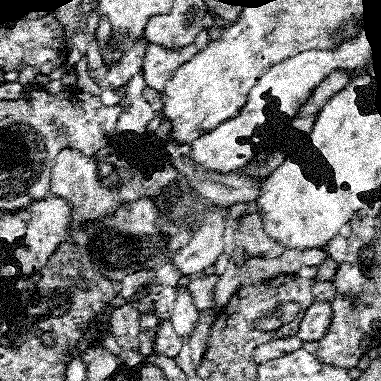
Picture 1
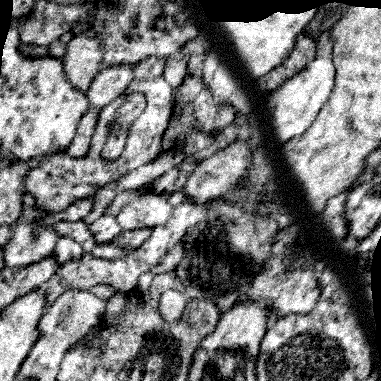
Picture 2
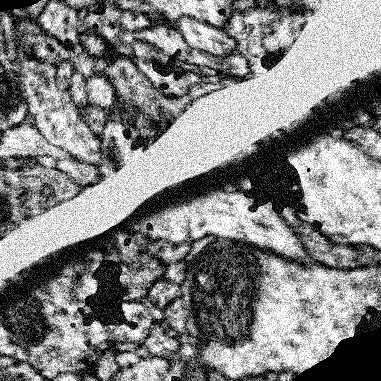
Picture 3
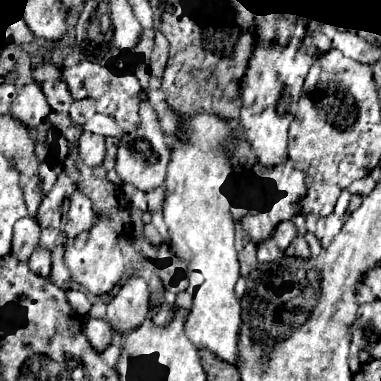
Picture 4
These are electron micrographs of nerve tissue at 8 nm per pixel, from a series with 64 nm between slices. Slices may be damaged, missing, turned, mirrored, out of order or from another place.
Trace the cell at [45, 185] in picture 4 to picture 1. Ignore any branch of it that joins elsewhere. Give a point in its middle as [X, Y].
[266, 350]

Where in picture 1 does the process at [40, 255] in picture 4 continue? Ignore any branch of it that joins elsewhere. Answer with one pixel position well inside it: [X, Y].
[322, 290]

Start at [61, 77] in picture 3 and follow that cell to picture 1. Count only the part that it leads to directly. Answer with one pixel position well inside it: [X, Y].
[151, 379]

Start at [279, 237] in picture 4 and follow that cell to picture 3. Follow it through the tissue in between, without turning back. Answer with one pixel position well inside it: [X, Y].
[162, 293]

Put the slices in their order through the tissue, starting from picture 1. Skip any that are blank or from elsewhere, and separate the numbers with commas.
1, 2, 3, 4

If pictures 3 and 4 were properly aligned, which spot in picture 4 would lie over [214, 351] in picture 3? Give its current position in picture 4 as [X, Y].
[325, 282]

